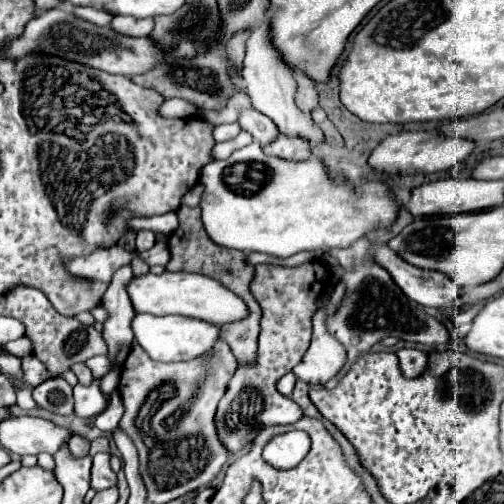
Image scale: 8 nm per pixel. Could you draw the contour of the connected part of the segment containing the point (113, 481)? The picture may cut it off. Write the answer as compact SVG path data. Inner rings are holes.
M109 454L93 456L93 470L91 470L91 488L93 490L107 490L117 486L117 474L109 466Z

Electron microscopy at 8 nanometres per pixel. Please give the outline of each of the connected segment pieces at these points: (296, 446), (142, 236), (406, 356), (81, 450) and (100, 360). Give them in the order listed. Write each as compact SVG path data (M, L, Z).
M293 430L275 436L263 448L263 460L279 470L287 470L295 468L305 458L307 452L309 452L309 434Z
M139 230L139 232L137 232L137 244L135 244L137 250L153 248L153 244L155 244L155 236L153 236L153 232L149 232L149 230Z
M401 348L395 352L399 358L399 368L405 378L417 378L427 366L427 352L416 348Z
M75 434L69 440L69 450L73 456L87 456L89 454L89 440L81 434Z
M95 356L95 358L87 360L87 366L91 368L93 376L95 376L95 378L99 378L99 376L107 374L107 370L109 370L109 360L107 360L105 356Z

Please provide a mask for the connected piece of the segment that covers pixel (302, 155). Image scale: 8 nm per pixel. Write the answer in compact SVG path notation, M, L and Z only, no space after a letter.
M283 134L277 136L275 142L267 144L265 154L277 156L277 158L289 158L291 162L305 162L309 158L307 142L303 138L287 138Z

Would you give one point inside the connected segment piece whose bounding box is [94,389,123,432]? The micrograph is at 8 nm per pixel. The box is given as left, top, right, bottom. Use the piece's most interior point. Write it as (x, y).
(107, 421)

